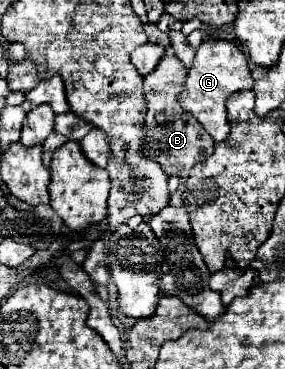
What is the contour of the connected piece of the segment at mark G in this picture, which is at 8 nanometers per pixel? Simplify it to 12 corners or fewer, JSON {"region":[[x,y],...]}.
{"region":[[207,39],[179,101],[215,141],[227,139],[225,101],[253,89],[247,57]]}

